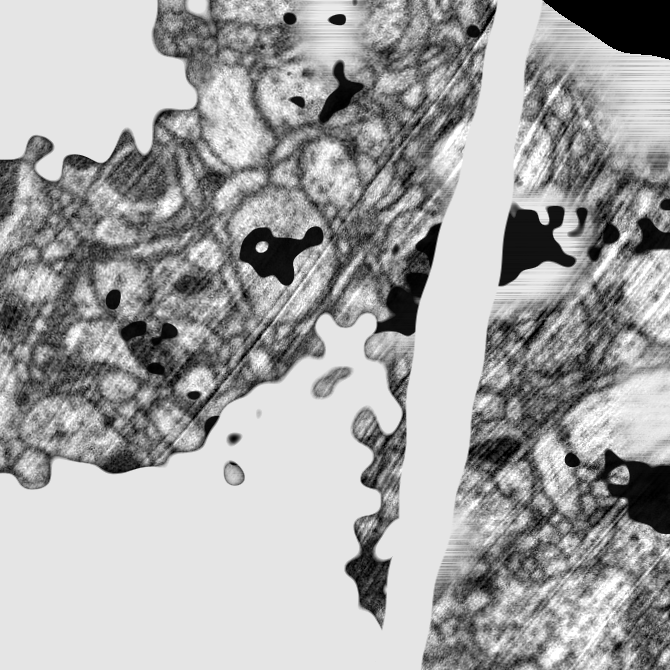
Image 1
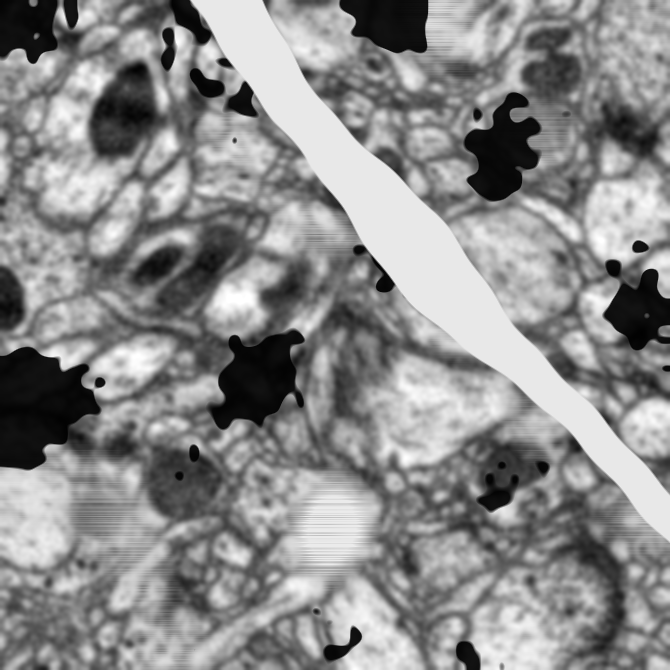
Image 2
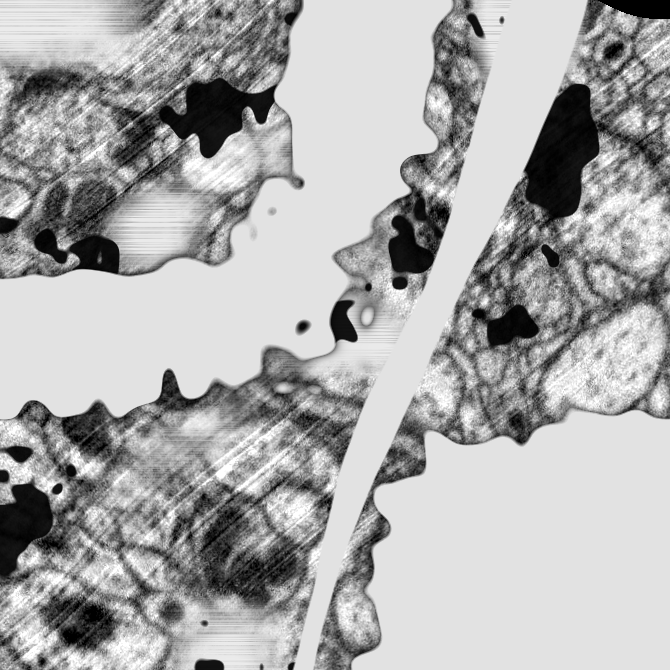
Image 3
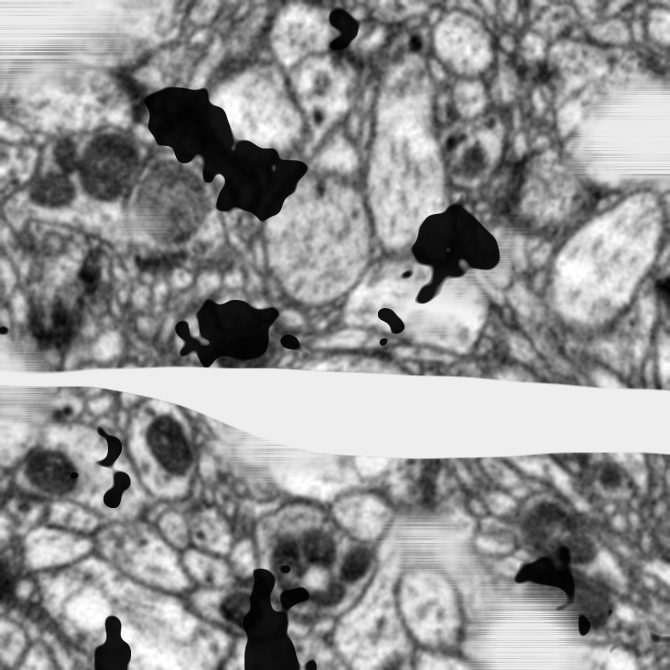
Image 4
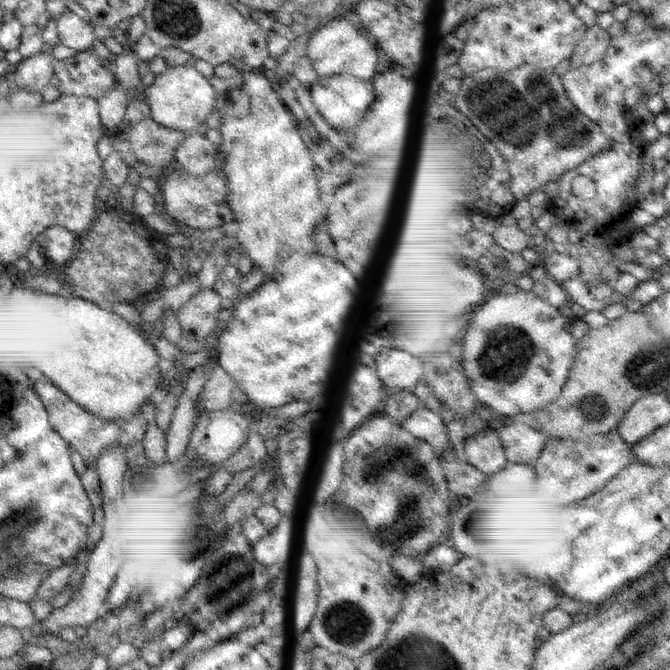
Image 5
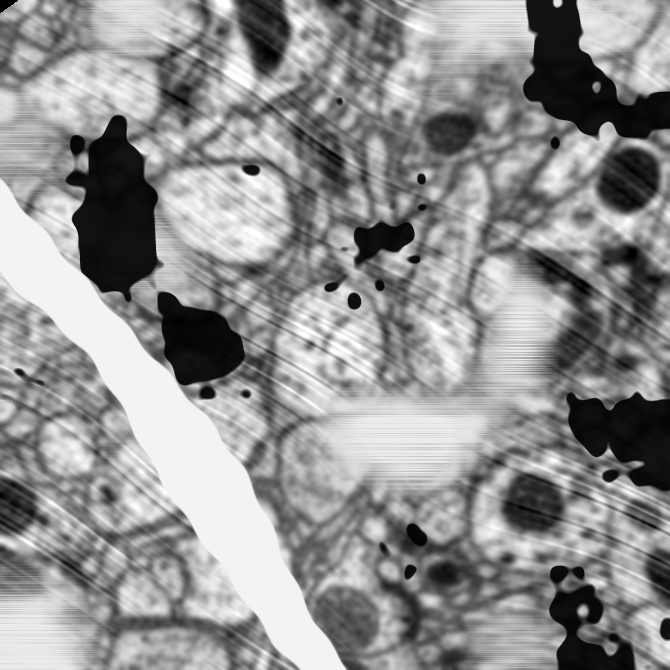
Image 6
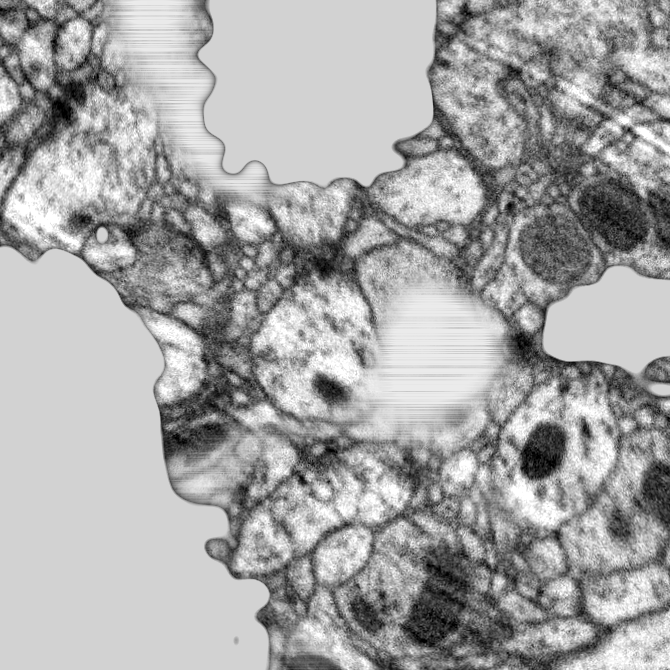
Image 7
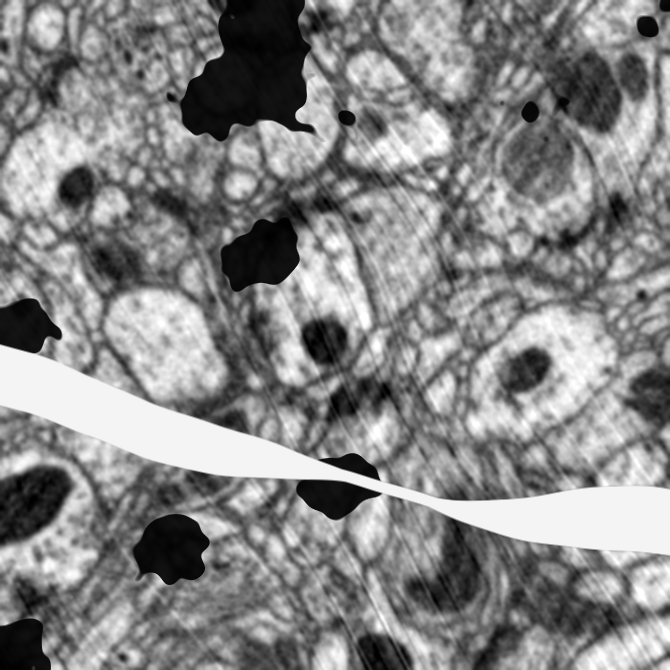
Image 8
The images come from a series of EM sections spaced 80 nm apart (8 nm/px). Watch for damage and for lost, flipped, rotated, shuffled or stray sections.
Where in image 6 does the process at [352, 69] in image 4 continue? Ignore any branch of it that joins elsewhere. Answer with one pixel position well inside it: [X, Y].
[168, 572]

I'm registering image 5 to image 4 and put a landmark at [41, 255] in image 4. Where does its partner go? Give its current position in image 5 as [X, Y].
[602, 194]

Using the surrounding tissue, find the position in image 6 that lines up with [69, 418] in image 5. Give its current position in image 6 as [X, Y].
[240, 140]

